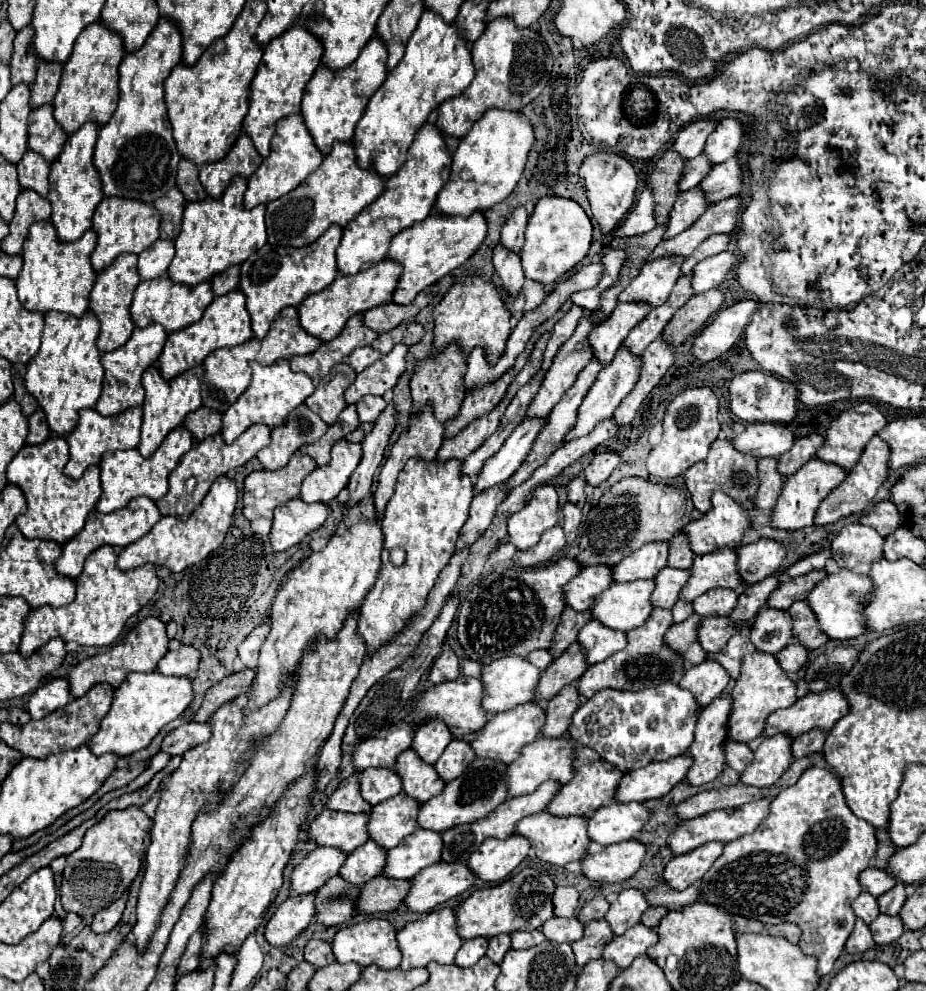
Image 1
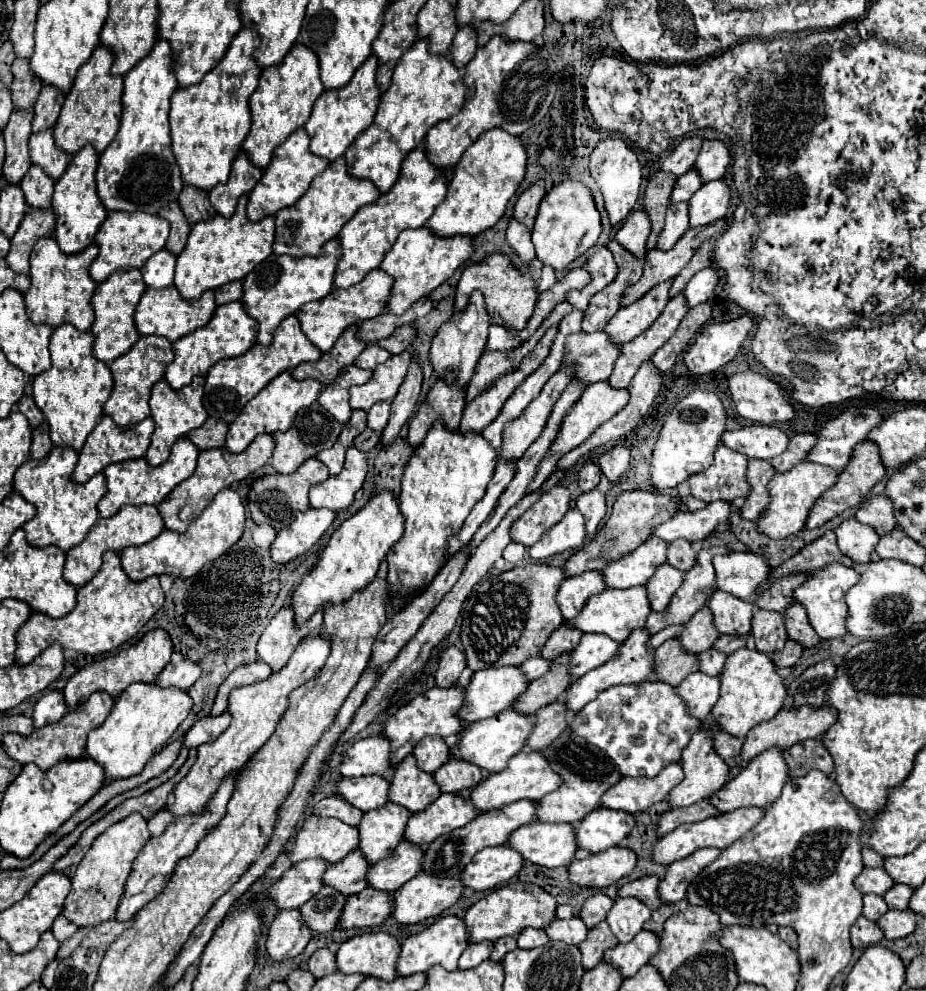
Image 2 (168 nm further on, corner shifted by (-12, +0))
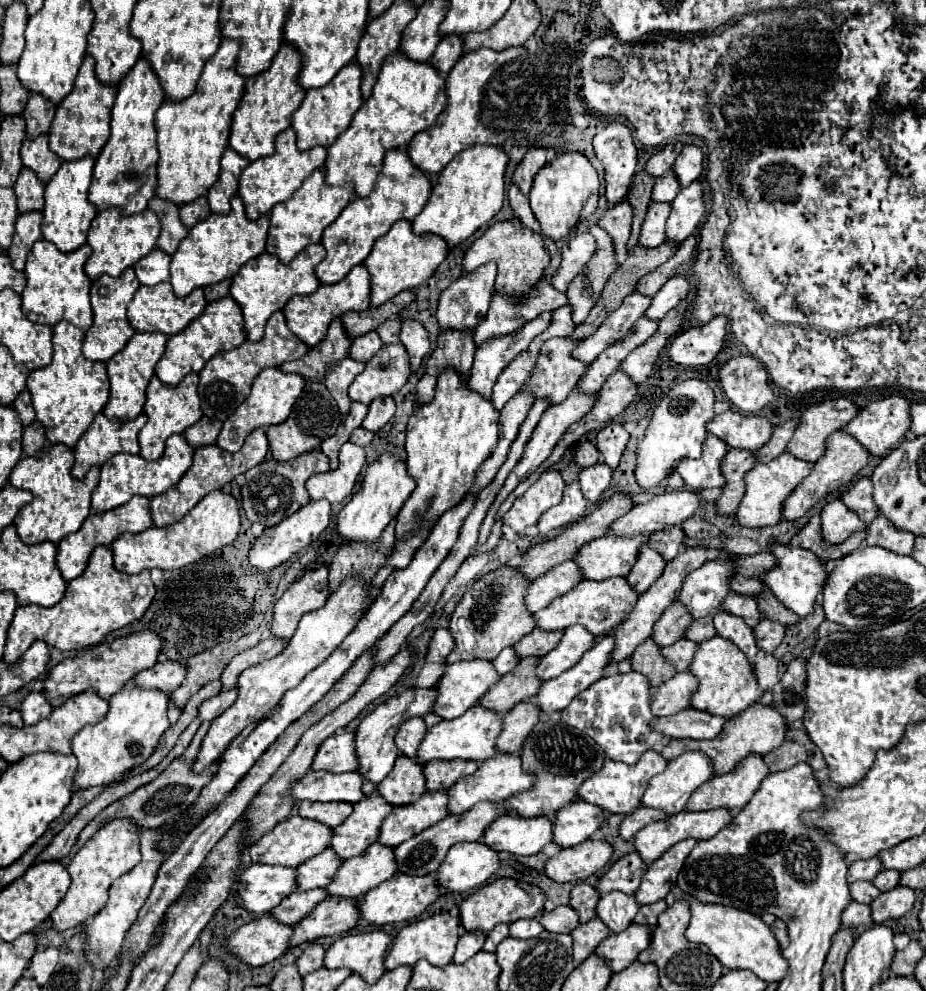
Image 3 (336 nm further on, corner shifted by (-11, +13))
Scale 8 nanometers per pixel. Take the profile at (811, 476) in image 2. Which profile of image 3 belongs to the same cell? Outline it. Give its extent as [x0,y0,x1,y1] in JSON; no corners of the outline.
[737,452,813,528]

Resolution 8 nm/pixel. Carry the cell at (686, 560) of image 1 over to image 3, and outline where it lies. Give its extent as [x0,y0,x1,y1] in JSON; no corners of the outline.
[649,526,685,562]

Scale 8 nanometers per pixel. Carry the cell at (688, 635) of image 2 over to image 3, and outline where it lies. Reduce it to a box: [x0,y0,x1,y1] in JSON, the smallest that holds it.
[653,600,695,646]

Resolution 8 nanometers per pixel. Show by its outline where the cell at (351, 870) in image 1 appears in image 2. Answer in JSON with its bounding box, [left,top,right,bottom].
[322,849,370,897]

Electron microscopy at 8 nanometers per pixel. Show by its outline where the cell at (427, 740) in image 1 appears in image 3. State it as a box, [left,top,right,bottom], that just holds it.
[395,718,427,758]

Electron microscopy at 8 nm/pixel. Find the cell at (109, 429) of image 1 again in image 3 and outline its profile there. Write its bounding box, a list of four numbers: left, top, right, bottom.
[73,414,147,478]

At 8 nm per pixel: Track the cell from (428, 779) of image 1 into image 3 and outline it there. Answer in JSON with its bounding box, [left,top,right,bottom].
[379,756,425,806]

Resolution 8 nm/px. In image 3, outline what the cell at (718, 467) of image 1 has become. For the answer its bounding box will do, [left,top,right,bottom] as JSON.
[677,434,729,490]

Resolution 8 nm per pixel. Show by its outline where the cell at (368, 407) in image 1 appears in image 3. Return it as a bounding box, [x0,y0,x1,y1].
[363,396,395,430]

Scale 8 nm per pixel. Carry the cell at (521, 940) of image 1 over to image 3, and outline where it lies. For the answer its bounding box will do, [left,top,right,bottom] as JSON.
[509,918,543,940]

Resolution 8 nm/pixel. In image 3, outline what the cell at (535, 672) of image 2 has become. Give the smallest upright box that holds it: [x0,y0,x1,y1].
[493,646,519,674]

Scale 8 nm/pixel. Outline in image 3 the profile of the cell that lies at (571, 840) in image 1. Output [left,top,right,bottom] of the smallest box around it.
[483,814,553,856]

